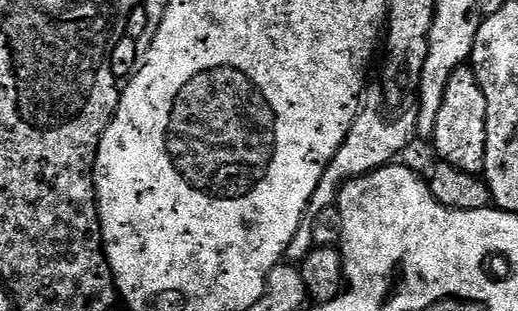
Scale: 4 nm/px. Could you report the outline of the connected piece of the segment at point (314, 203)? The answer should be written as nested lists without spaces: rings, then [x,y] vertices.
[[[370,82],[362,92],[362,105],[356,115],[355,121],[348,130],[347,137],[344,138],[343,145],[335,153],[335,157],[328,163],[327,169],[321,176],[319,185],[316,186],[315,193],[312,194],[308,209],[301,220],[298,234],[309,235],[313,231],[313,223],[319,218],[321,213],[334,206],[337,194],[349,179],[356,179],[361,175],[367,175],[377,168],[386,167],[392,164],[394,159],[407,145],[416,140],[418,127],[418,111],[416,106],[410,105],[401,113],[388,118],[387,112],[383,111],[386,98],[384,86],[380,83]]]

